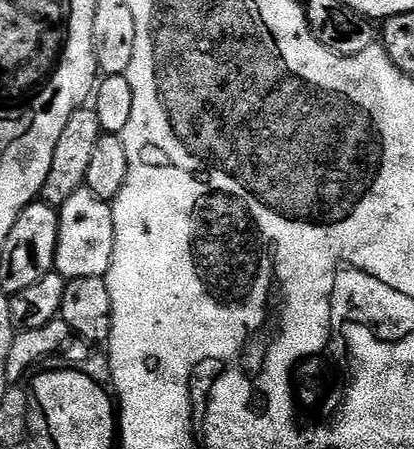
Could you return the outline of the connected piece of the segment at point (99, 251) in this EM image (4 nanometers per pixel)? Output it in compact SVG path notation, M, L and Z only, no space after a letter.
M85 187L74 191L74 195L70 195L70 199L66 199L66 203L58 206L58 212L60 218L58 219L55 272L61 273L67 282L74 279L107 278L108 268L114 255L114 215L112 214L111 204L98 199L98 195L94 195L94 191Z

